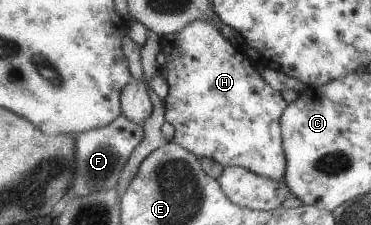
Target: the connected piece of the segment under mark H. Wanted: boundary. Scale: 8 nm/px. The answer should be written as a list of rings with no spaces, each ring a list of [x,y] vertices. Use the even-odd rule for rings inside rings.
[[[196,20],[180,33],[161,36],[160,46],[165,54],[165,63],[159,68],[159,74],[169,85],[169,93],[164,99],[164,121],[175,128],[173,142],[200,158],[216,160],[225,168],[246,168],[266,178],[284,182],[288,166],[280,120],[289,103],[280,91],[262,78],[245,52],[220,32],[220,26],[214,20]]]

